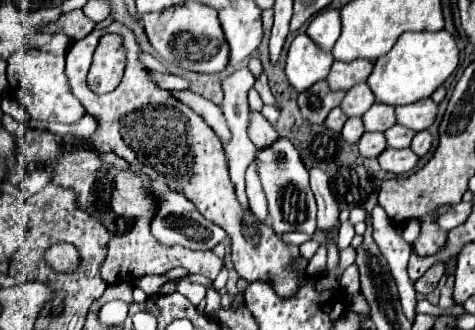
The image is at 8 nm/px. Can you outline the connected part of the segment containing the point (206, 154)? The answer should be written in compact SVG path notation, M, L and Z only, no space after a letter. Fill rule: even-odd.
M113 22L107 28L95 28L85 38L71 42L66 55L57 55L67 57L65 70L71 88L75 90L73 95L85 106L87 114L97 120L97 130L91 136L81 138L81 142L63 138L63 142L99 154L113 152L119 158L127 160L129 166L137 170L141 176L159 176L161 170L171 190L183 192L207 220L211 220L227 232L227 236L231 238L233 266L241 278L245 278L247 282L273 282L273 290L277 290L281 298L291 298L297 292L297 274L285 270L285 266L289 266L293 258L299 258L299 248L293 244L285 244L273 232L273 228L259 222L251 210L245 210L239 204L235 186L229 178L223 142L197 112L193 112L171 92L159 88L153 82L151 72L139 60L141 52L143 48L139 46L133 30L121 22ZM107 32L117 32L123 36L127 48L127 68L119 88L115 88L111 94L99 96L91 92L87 86L87 70L91 66L91 58L95 46L99 44L99 38Z

